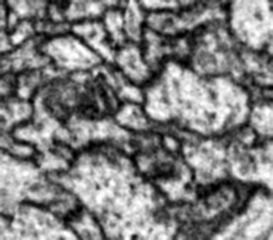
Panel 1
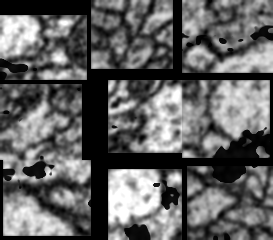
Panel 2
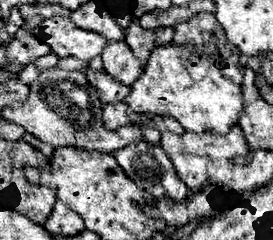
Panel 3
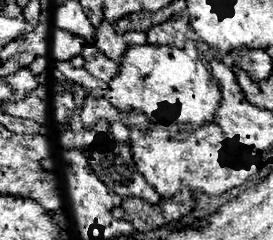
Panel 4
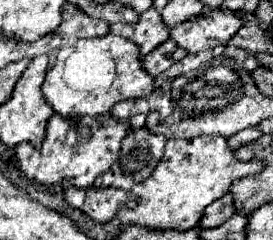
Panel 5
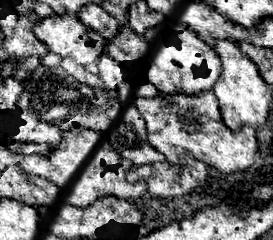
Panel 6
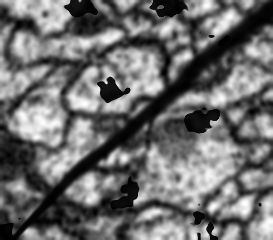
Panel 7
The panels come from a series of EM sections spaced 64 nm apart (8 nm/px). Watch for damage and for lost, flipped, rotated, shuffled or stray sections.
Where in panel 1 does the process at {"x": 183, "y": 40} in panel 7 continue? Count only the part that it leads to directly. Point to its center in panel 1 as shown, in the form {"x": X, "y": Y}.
{"x": 158, "y": 48}

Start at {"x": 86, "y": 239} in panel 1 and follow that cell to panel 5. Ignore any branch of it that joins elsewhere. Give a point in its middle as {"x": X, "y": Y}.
{"x": 214, "y": 215}

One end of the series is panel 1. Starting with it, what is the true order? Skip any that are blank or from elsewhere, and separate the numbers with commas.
1, 2, 3, 4, 5, 6, 7

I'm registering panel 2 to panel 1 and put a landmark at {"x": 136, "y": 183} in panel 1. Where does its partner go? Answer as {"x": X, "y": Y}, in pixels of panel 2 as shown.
{"x": 161, "y": 95}

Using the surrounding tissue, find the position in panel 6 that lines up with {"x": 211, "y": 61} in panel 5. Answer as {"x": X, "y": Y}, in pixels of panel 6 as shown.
{"x": 64, "y": 78}

